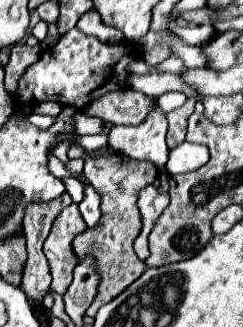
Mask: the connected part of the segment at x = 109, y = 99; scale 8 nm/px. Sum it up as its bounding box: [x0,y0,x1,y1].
[81,90,151,124]

